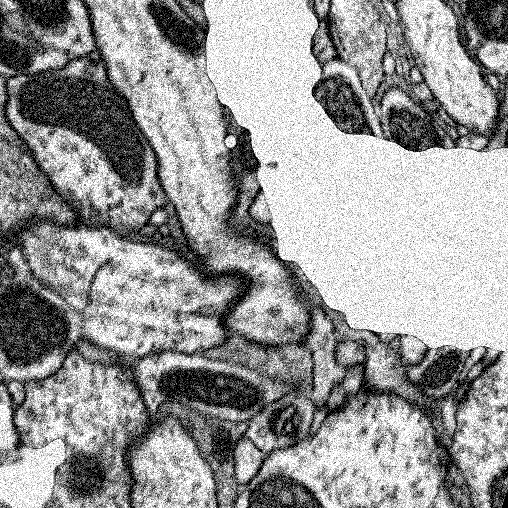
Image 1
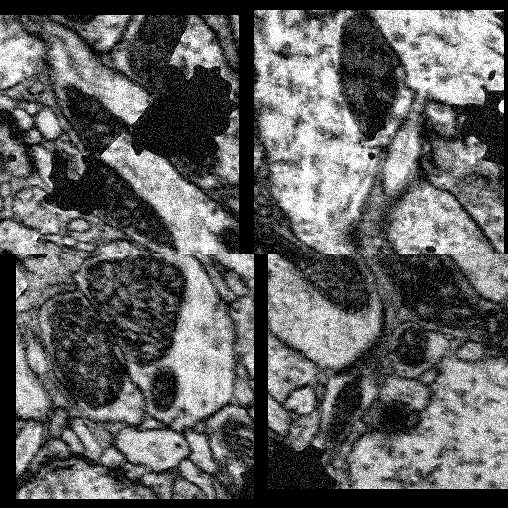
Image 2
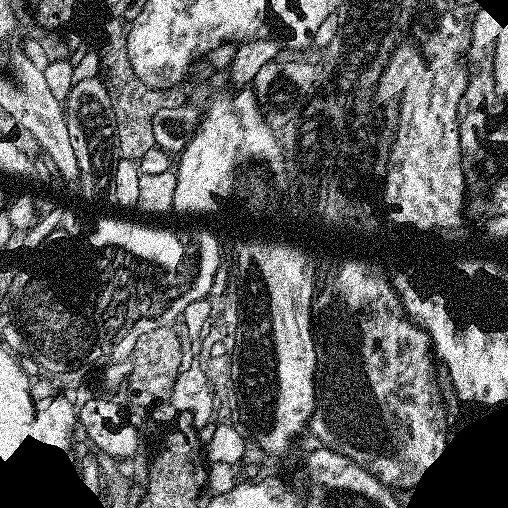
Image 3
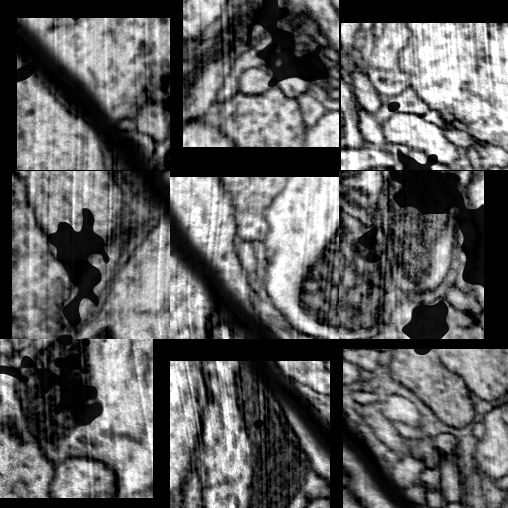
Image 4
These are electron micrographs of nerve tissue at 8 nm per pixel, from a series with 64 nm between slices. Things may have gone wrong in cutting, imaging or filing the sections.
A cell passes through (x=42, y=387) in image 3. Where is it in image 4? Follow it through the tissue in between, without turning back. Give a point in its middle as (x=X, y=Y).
(x=457, y=296)

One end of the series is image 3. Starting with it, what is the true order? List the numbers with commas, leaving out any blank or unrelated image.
3, 2, 4, 1

